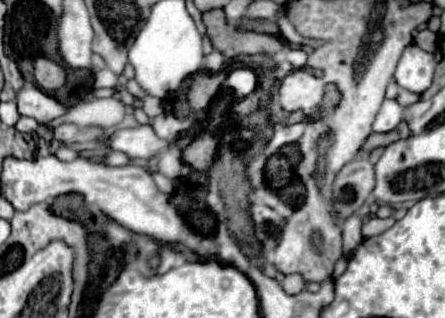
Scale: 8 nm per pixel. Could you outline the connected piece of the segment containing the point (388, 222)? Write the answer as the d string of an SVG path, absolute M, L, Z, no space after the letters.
M372 216L372 218L362 226L362 236L364 236L364 238L370 238L370 236L374 236L374 234L382 234L382 232L388 230L394 222L396 222L394 216L390 216L390 218Z

